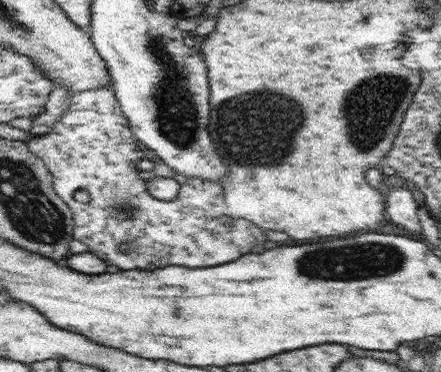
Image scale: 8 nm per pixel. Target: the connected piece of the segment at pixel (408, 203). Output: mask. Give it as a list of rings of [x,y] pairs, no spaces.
[[[409,185],[390,189],[385,196],[385,212],[387,221],[404,226],[419,238],[422,237],[420,222],[416,215],[419,206],[412,195]]]

